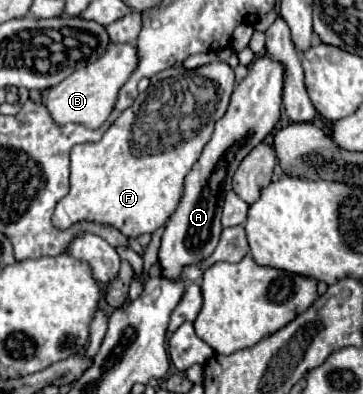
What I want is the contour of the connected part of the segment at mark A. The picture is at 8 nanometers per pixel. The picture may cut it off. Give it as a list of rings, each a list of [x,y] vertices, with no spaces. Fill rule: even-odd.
[[[269,55],[257,57],[249,75],[235,85],[227,113],[215,123],[211,141],[205,145],[199,161],[191,167],[185,179],[185,193],[177,211],[169,217],[165,233],[161,239],[159,261],[163,265],[163,277],[177,279],[181,277],[183,265],[195,265],[207,259],[219,243],[221,235],[221,207],[225,195],[231,191],[231,179],[235,169],[247,157],[247,153],[261,143],[267,133],[277,125],[281,117],[281,95],[285,85],[285,69],[281,61],[271,59]]]

